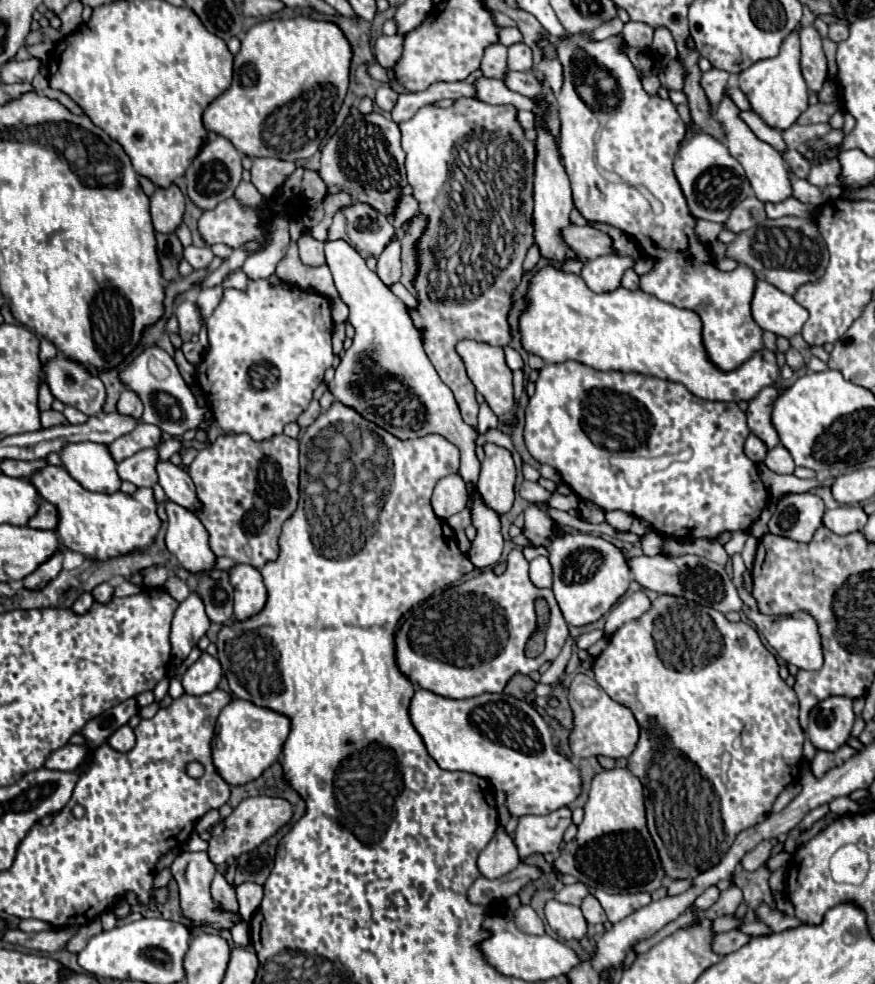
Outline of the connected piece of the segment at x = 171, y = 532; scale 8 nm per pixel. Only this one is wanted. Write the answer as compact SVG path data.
M165 502L167 512L167 548L169 552L179 560L179 564L197 574L211 570L215 564L215 554L209 548L209 536L201 520L183 506L177 506L175 502Z

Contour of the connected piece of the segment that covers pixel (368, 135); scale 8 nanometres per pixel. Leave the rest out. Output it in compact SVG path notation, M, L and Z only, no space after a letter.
M377 112L349 116L321 150L319 176L327 184L329 194L347 192L355 202L369 204L377 212L391 218L399 192L407 184L399 126L391 118Z

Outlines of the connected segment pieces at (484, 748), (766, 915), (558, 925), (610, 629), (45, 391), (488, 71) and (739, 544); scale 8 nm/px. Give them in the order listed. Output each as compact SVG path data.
M417 688L411 704L409 716L415 730L421 734L431 758L443 770L463 770L477 776L487 778L495 790L507 792L507 808L511 812L511 820L505 824L505 832L511 836L517 826L517 818L523 814L549 814L561 806L569 806L581 794L581 776L579 770L571 764L569 758L561 756L551 744L551 730L547 722L539 716L539 712L513 696L507 694L481 694L467 700L453 700L429 690Z
M759 904L759 908L755 910L755 914L757 914L757 920L763 922L763 924L767 924L773 932L783 932L787 928L795 928L795 926L801 924L795 916L789 916L785 912L773 910L767 904Z
M549 900L545 904L545 918L559 938L581 940L587 934L587 922L577 906Z
M643 590L635 592L635 594L629 594L629 596L623 596L609 612L607 620L605 620L605 628L603 632L605 634L613 634L617 628L621 628L625 622L629 620L635 620L639 618L643 612L647 612L651 606L649 598L645 596Z
M42 383L39 388L39 398L38 398L39 410L44 411L50 409L51 402L53 402L54 399L55 398L50 393L49 387L45 383Z
M493 44L485 48L481 60L481 72L489 78L503 78L507 72L507 48L503 44Z
M736 531L732 533L730 541L724 545L729 557L732 557L737 553L741 553L747 538L748 534L746 531Z

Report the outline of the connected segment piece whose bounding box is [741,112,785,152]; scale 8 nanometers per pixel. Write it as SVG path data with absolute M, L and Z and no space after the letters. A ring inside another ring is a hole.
M741 112L741 118L749 124L749 128L751 128L761 140L769 142L769 144L775 146L779 152L785 150L785 142L783 142L783 138L781 138L781 134L779 134L777 128L767 126L755 112Z

